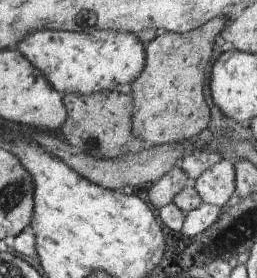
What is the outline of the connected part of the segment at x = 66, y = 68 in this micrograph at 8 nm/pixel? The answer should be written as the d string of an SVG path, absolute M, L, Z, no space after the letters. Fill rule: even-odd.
M36 30L32 40L18 44L22 54L46 77L46 80L61 94L94 94L116 89L118 84L130 84L136 80L144 68L144 46L134 34L124 34L116 30L96 30L96 32L56 32L56 30Z

